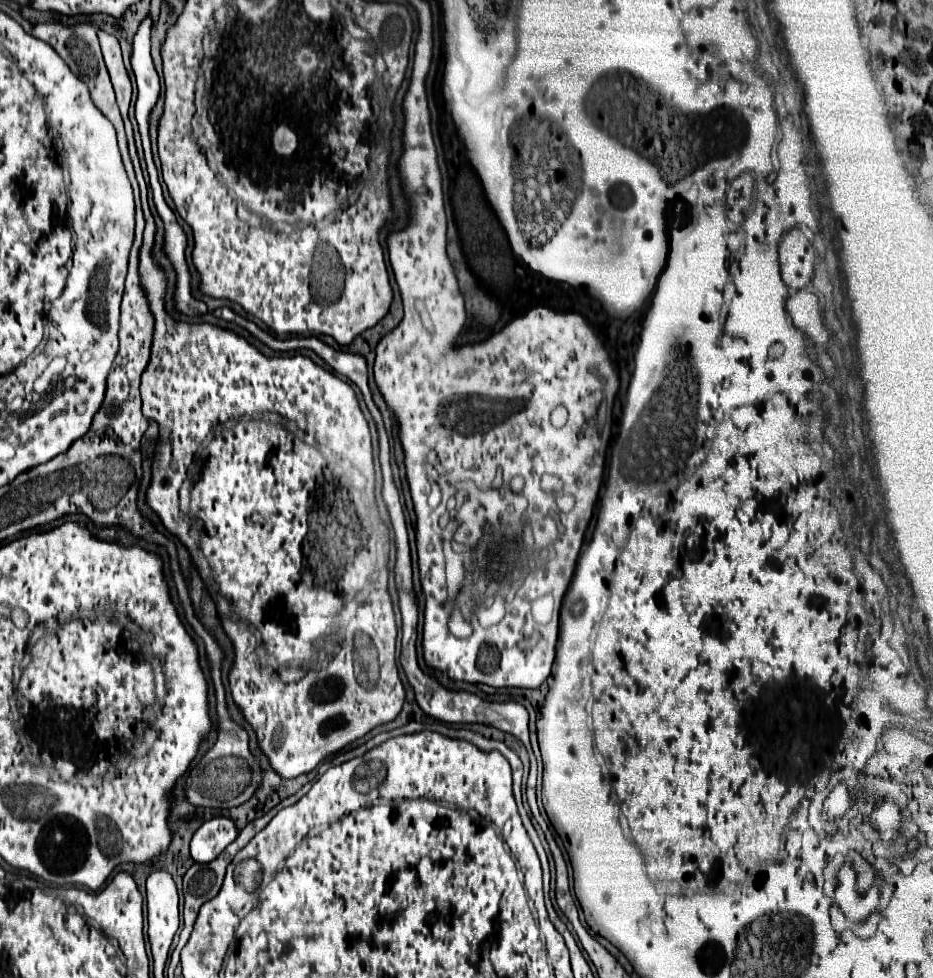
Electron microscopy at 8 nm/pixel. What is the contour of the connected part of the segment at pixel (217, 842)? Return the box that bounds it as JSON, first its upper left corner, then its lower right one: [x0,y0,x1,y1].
[191,818,237,864]

